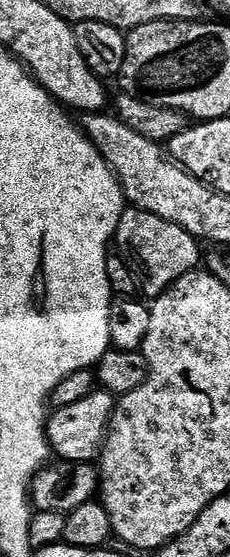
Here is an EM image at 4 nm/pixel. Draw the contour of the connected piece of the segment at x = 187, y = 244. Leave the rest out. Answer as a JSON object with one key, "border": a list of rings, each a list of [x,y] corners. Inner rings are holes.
{"border":[[[124,208],[113,241],[118,252],[131,262],[131,270],[139,281],[142,296],[147,299],[161,296],[170,285],[177,283],[177,279],[200,268],[200,242],[189,235],[189,231],[177,227],[177,223],[169,223],[169,219],[161,219],[161,215],[153,215],[149,211]]]}

